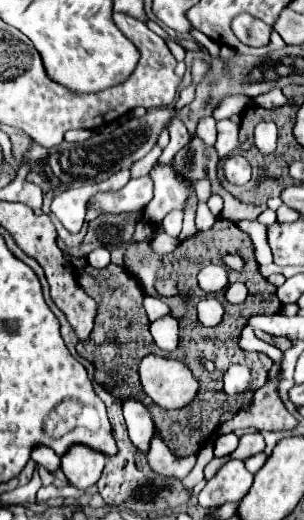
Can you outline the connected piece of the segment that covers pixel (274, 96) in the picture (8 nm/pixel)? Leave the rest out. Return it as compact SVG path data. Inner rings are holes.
M274 88L274 90L266 92L266 94L256 96L256 98L254 98L254 104L262 106L262 108L278 108L278 106L286 104L286 98L284 98L284 94L282 94L280 88Z

